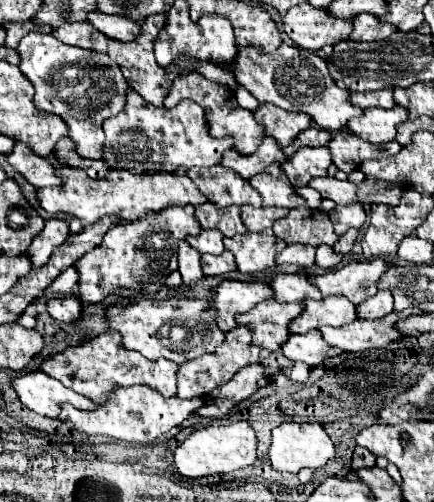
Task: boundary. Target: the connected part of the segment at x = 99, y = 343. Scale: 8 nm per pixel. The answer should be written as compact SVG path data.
M106 332L100 334L80 346L70 346L62 354L56 354L54 358L48 358L42 362L42 370L48 376L54 376L60 380L66 388L88 396L96 404L108 402L108 394L116 390L118 386L132 386L132 384L144 384L154 390L158 390L162 396L172 398L176 396L176 374L178 364L170 360L146 360L138 352L130 352L122 344L122 336L118 332Z

